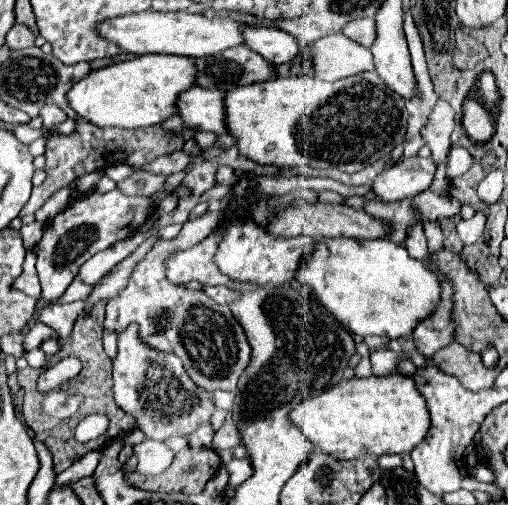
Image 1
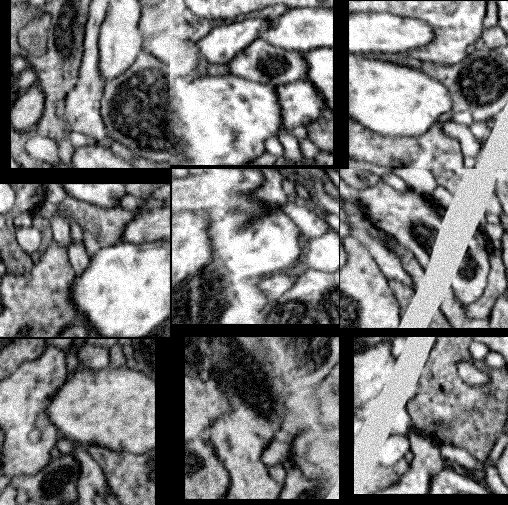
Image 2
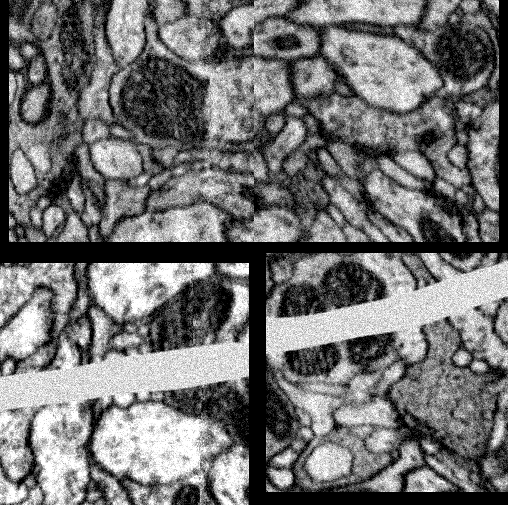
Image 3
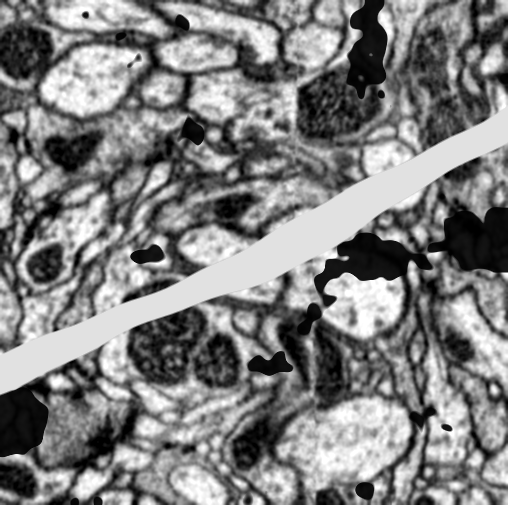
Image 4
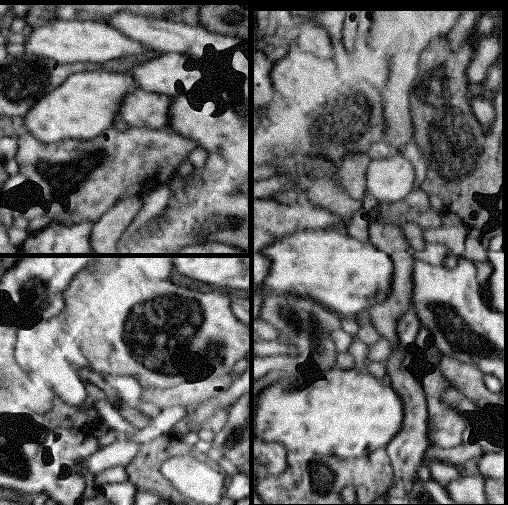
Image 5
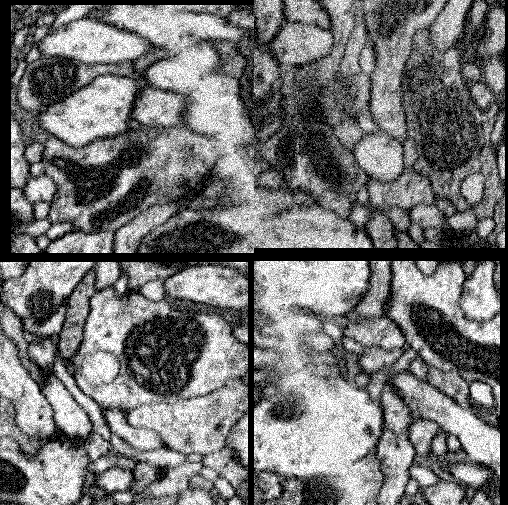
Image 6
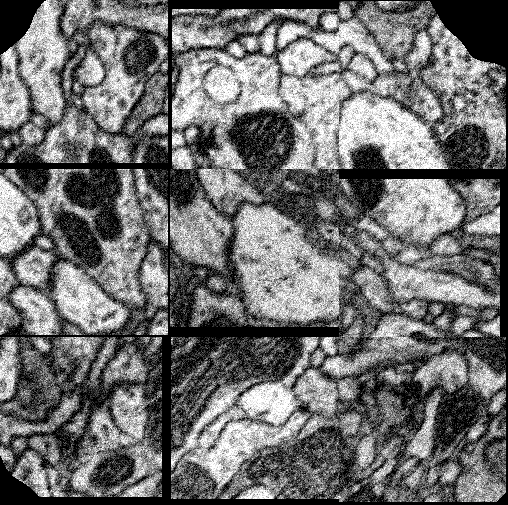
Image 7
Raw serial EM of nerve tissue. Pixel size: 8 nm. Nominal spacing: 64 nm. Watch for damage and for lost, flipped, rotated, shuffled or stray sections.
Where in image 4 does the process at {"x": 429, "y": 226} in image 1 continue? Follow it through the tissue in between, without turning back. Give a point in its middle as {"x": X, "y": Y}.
{"x": 442, "y": 213}

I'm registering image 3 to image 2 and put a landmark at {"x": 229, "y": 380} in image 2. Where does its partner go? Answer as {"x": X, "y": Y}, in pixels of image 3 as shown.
{"x": 223, "y": 416}

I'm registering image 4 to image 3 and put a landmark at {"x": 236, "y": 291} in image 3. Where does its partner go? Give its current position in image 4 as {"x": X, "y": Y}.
{"x": 268, "y": 318}

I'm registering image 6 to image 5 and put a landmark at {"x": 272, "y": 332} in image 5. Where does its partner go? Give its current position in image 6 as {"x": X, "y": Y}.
{"x": 268, "y": 355}

